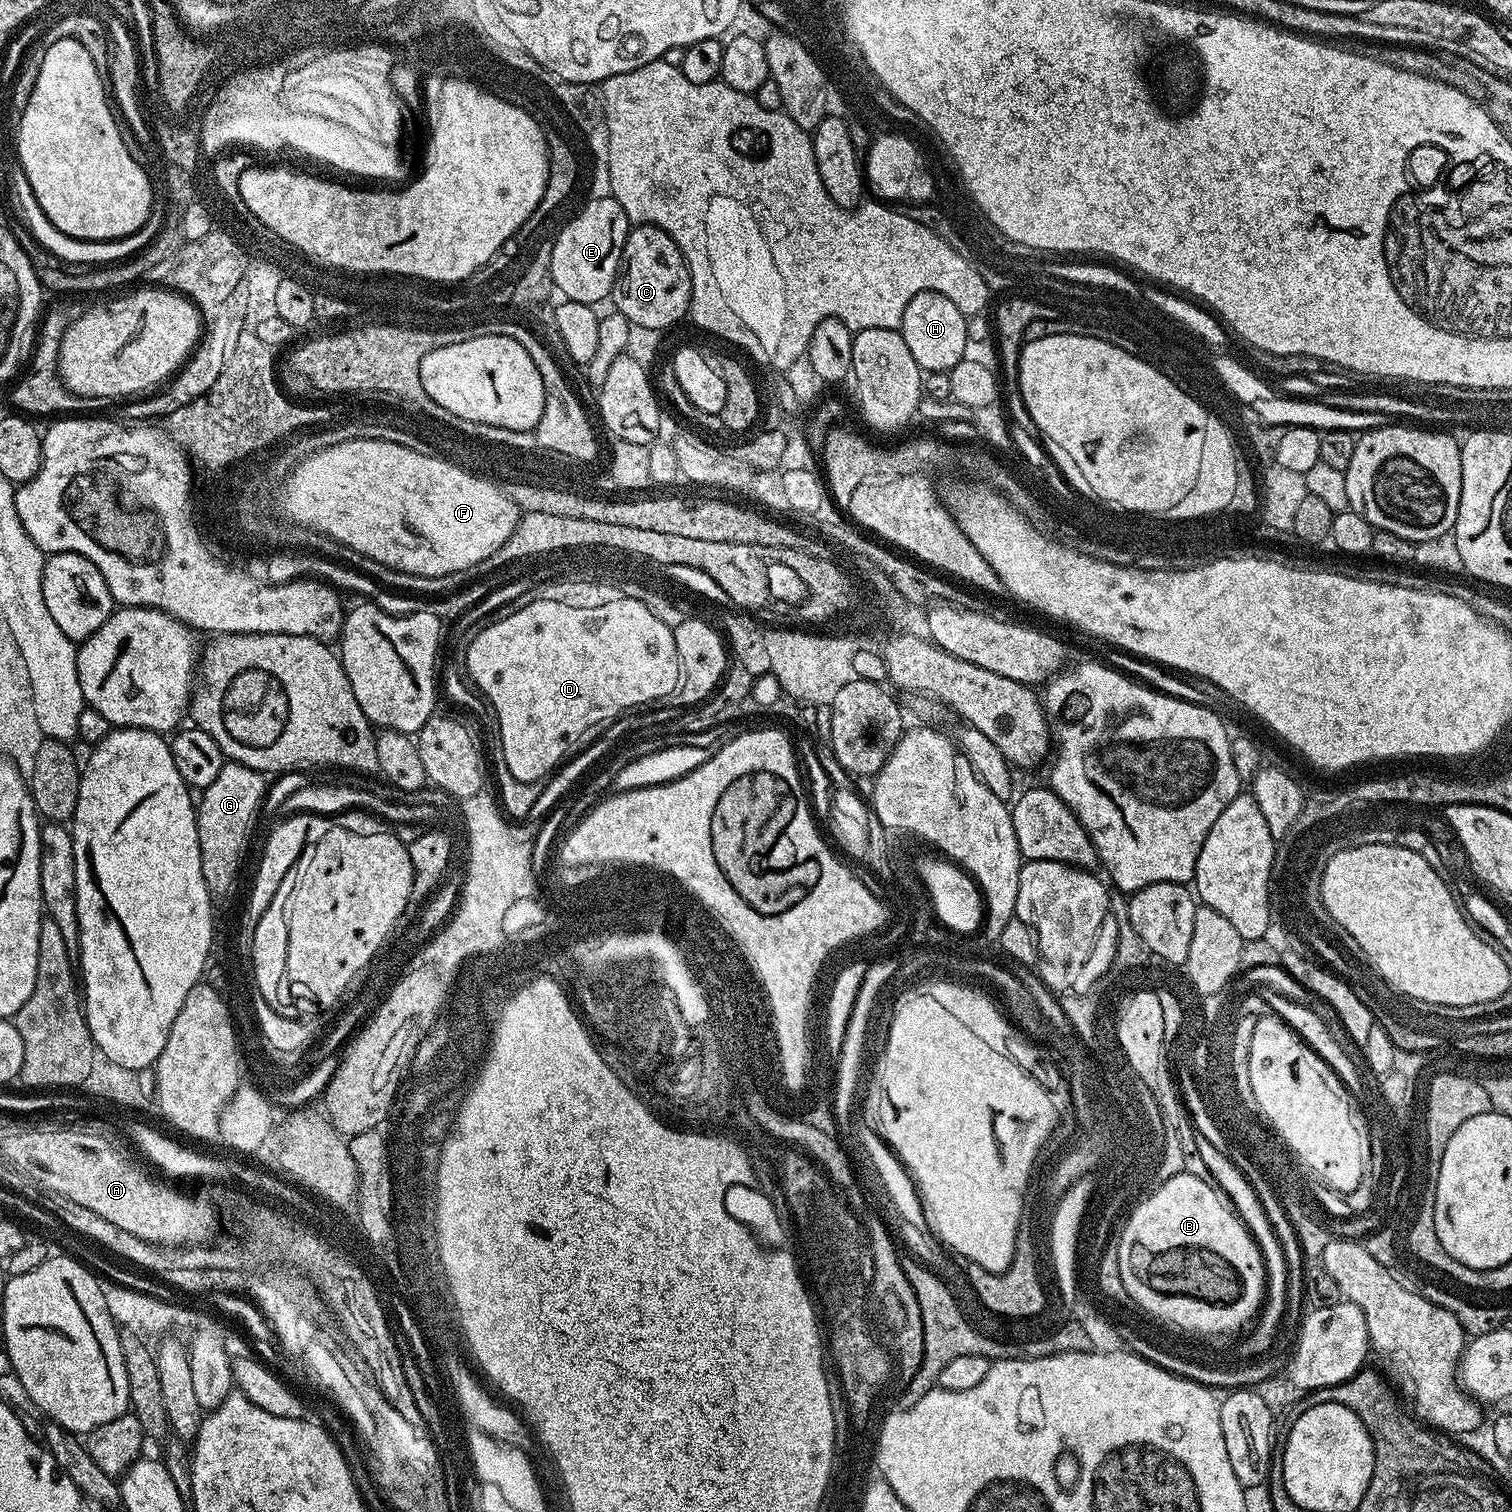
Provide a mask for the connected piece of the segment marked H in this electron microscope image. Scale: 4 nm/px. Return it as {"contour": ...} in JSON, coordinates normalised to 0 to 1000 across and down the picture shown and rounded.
{"contour":[[[610,193],[604,194],[599,202],[599,208],[597,208],[595,220],[599,224],[599,229],[604,234],[604,239],[612,247],[629,246],[630,242],[638,237],[642,228],[640,224],[640,212],[628,197],[622,193]]]}

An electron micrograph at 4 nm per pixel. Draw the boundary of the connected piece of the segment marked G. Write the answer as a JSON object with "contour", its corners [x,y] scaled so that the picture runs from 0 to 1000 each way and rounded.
{"contour":[[[149,504],[144,515],[134,522],[130,532],[131,562],[134,567],[134,581],[136,581],[138,591],[142,594],[148,593],[156,582],[159,565],[164,561],[164,552],[169,545],[172,531],[175,529],[175,511],[162,505]]]}

